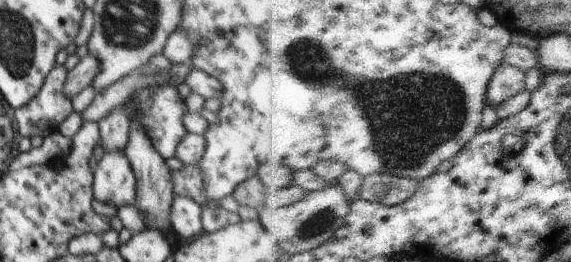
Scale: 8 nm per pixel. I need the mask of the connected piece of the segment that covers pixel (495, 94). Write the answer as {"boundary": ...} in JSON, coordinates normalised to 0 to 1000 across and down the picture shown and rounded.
{"boundary":[[[886,233],[867,275],[853,355],[853,405],[867,408],[921,340],[923,279],[909,256],[898,256]]]}

